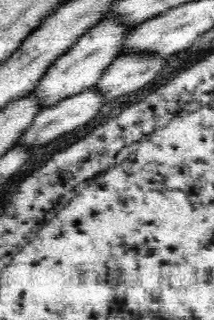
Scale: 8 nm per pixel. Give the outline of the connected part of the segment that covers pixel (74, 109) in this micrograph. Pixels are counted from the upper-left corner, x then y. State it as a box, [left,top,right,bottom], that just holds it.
[19,85,105,152]

